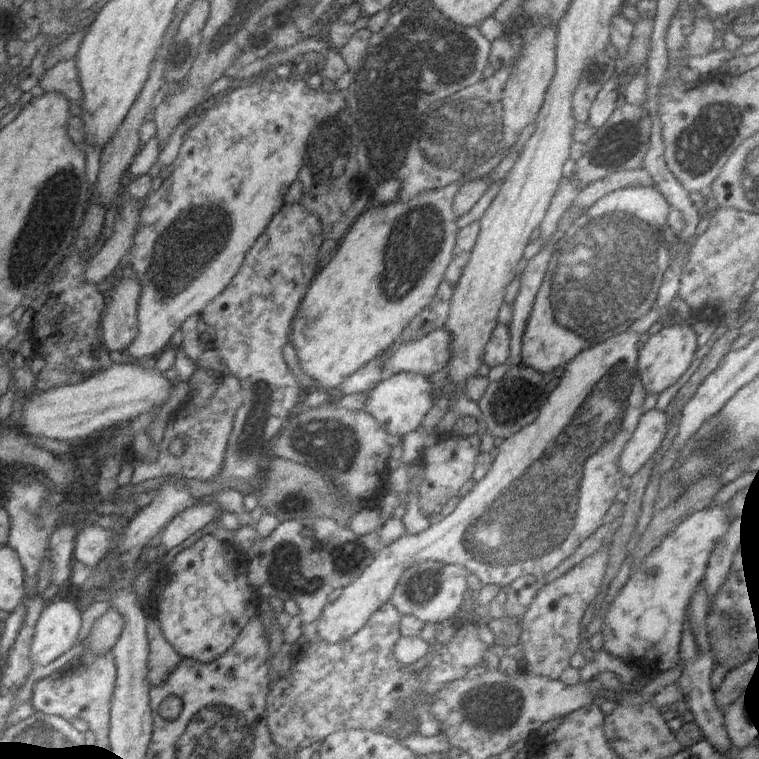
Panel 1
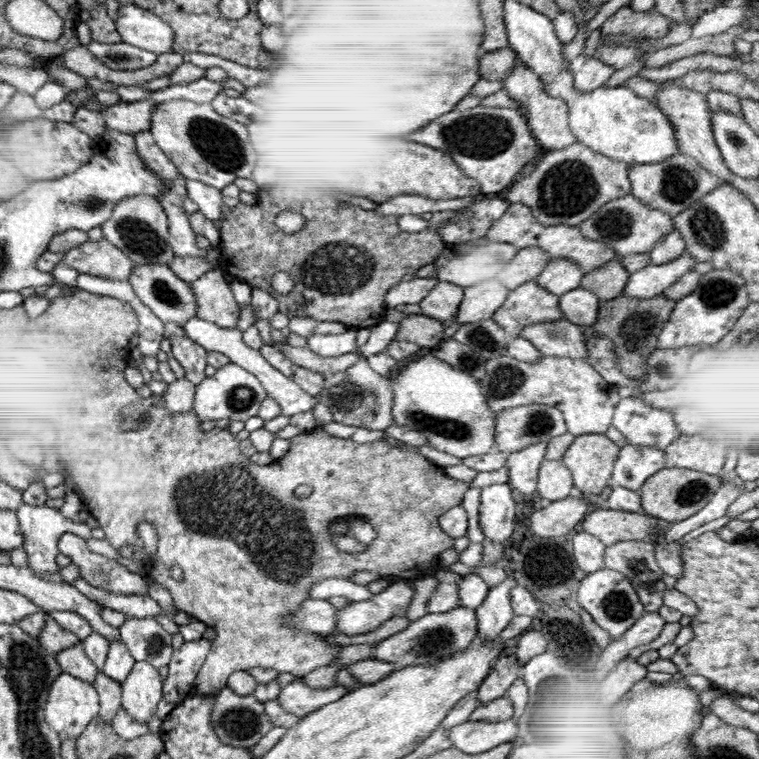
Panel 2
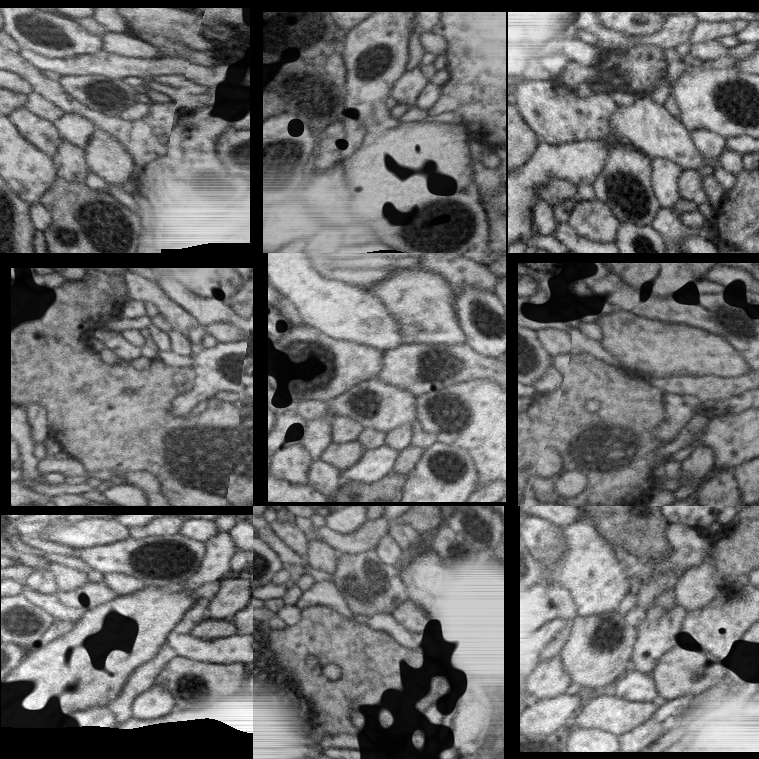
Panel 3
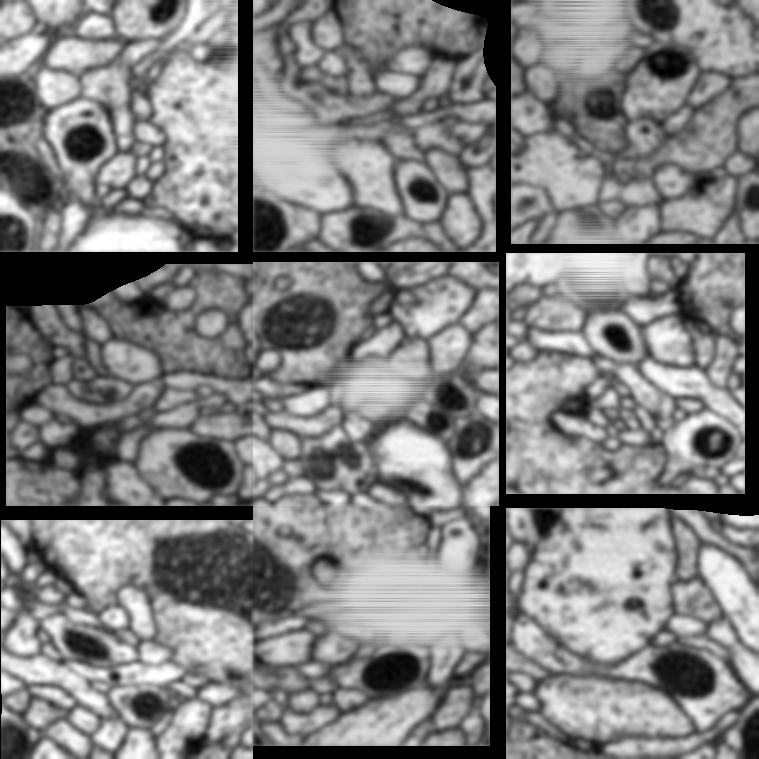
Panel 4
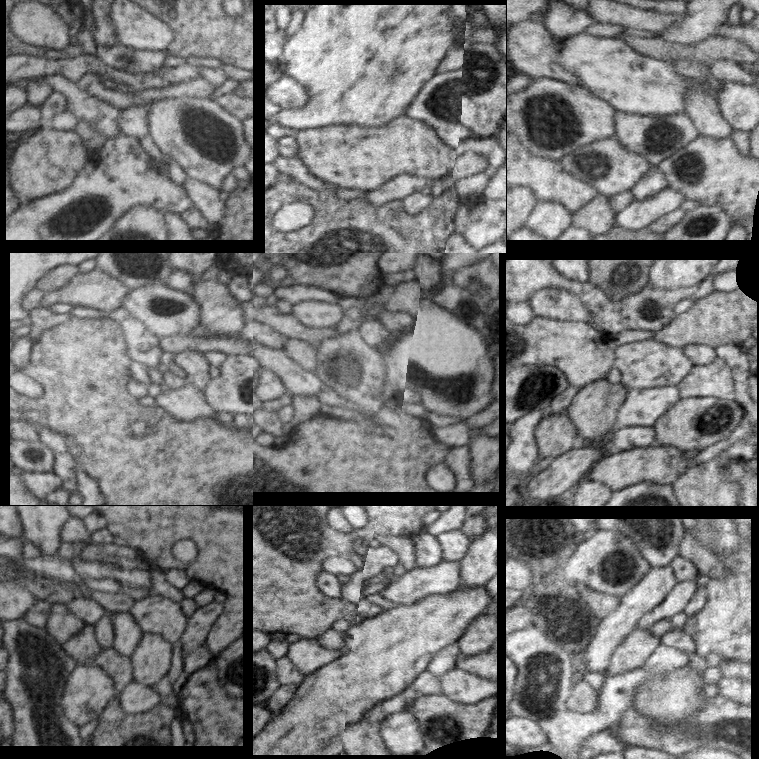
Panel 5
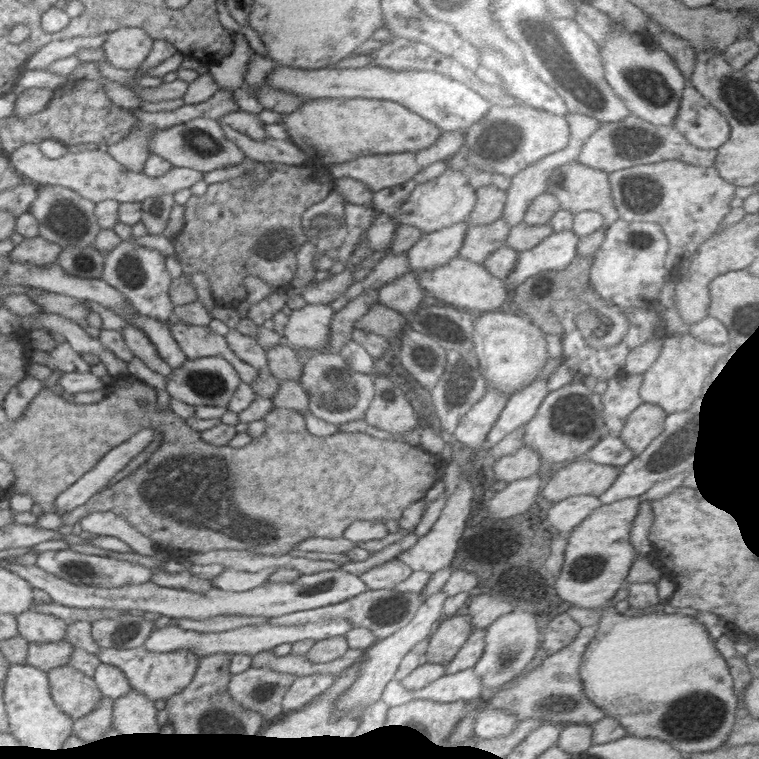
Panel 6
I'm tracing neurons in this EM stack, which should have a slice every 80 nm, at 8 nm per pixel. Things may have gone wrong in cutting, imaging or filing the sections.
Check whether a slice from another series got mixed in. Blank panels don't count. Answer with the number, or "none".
1

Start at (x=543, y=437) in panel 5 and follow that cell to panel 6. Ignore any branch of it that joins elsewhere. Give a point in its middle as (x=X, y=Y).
(x=524, y=463)

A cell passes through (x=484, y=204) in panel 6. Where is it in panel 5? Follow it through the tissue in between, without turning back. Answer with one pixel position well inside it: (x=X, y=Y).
(x=512, y=213)

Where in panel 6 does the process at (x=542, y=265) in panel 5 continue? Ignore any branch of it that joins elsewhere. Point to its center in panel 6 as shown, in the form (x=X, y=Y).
(x=481, y=240)

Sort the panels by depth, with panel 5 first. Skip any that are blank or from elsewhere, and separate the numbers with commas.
5, 2, 4, 3, 6

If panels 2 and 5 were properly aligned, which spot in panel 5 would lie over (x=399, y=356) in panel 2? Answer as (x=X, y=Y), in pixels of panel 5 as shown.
(x=394, y=332)

